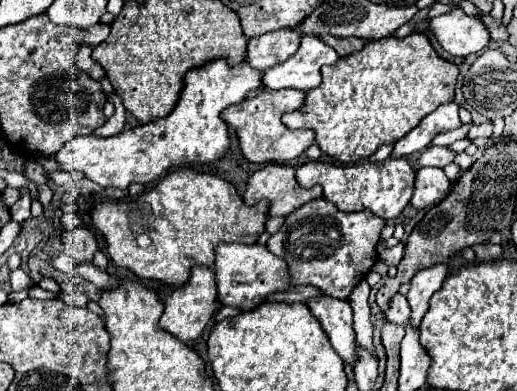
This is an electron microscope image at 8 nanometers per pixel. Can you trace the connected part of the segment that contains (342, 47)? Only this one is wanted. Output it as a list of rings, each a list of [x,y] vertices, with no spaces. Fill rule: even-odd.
[[[320,36],[322,42],[326,42],[330,48],[334,48],[338,52],[338,56],[346,56],[352,52],[362,50],[364,40],[362,38],[338,38],[338,36]]]

